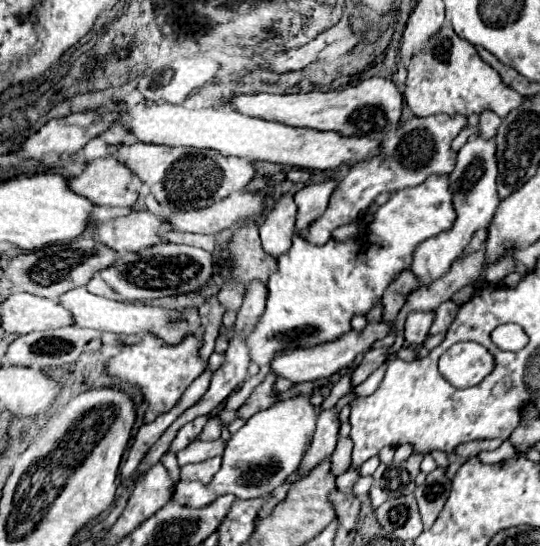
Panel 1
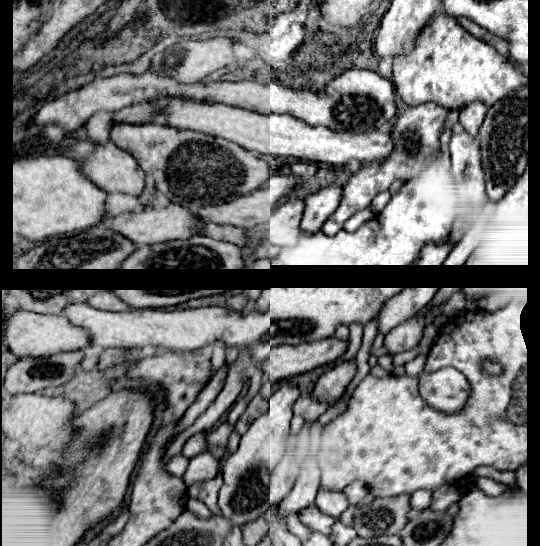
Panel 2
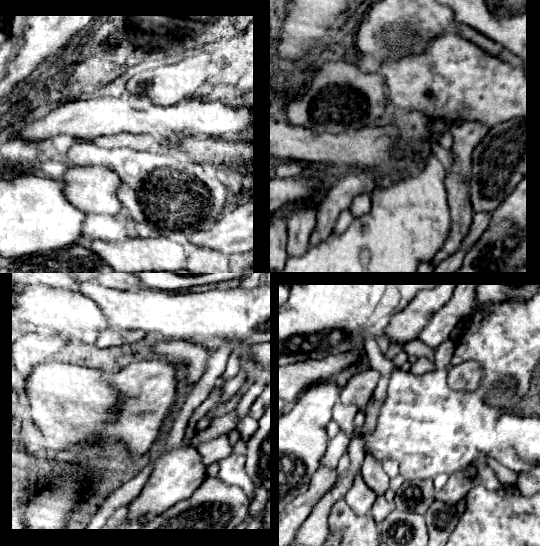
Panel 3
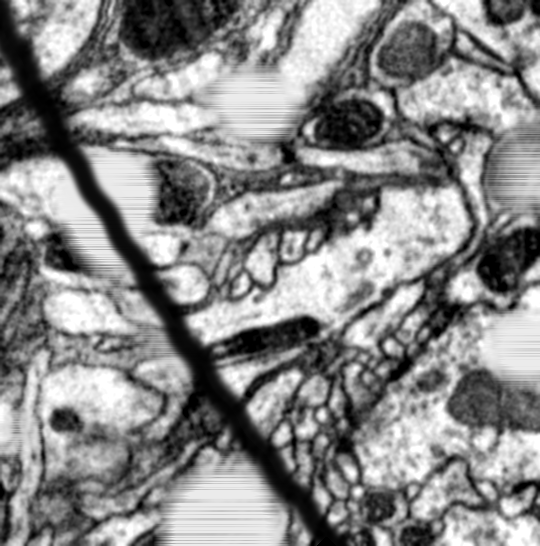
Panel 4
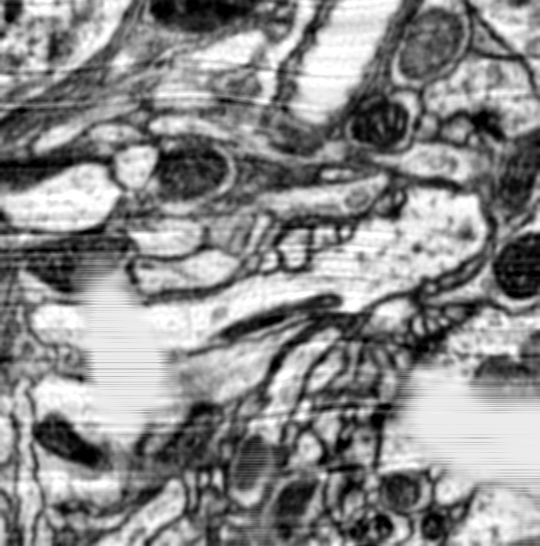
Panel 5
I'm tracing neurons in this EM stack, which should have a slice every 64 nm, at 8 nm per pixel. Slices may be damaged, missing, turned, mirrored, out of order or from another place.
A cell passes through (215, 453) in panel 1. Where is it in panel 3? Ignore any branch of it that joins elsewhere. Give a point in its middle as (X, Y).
(212, 452)

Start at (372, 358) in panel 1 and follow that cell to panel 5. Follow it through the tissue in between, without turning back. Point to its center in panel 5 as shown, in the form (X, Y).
(333, 365)

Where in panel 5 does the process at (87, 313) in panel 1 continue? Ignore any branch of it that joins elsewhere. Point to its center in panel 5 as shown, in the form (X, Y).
(390, 255)

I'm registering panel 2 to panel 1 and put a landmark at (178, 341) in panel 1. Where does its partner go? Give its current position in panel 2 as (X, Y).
(191, 343)

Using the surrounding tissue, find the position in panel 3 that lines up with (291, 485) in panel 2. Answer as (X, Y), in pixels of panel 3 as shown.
(338, 473)

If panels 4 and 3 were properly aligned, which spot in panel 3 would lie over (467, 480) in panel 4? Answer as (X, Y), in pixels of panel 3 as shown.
(487, 467)

